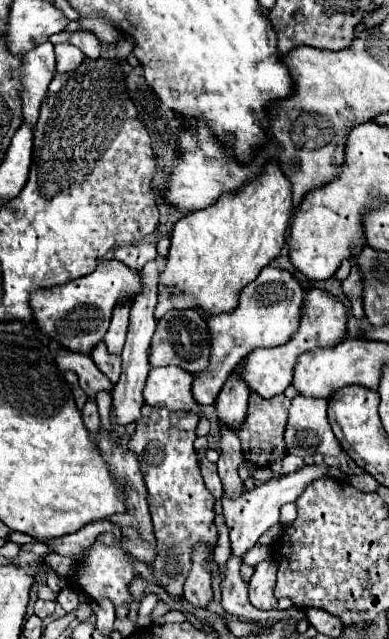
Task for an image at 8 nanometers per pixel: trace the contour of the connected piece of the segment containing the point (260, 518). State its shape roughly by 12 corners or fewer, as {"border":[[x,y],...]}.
{"border":[[305,466],[225,500],[231,554],[243,558],[279,510],[325,476]]}

